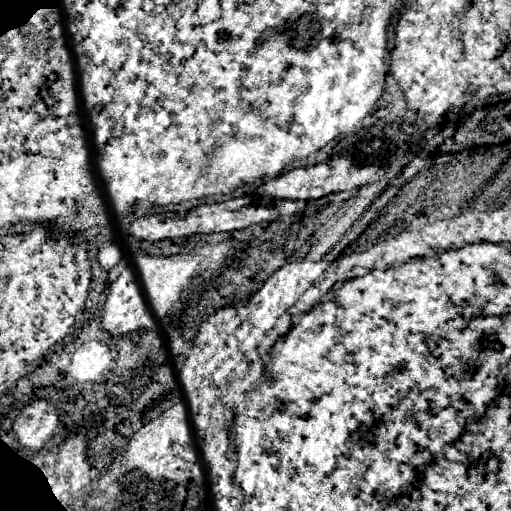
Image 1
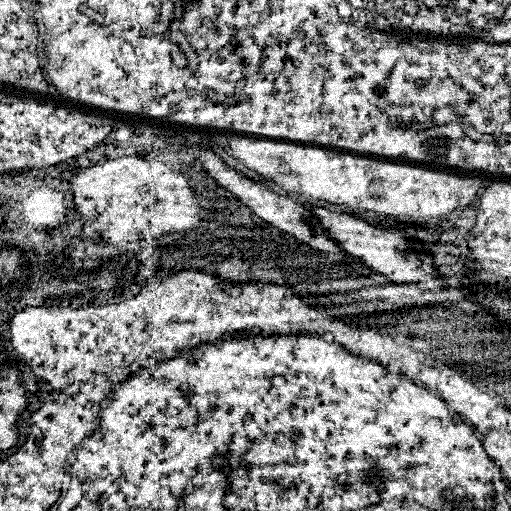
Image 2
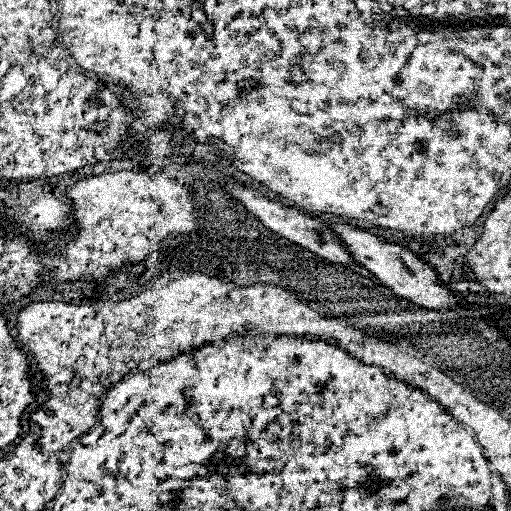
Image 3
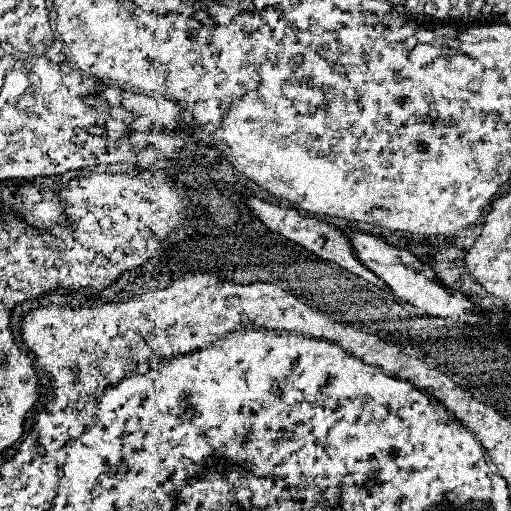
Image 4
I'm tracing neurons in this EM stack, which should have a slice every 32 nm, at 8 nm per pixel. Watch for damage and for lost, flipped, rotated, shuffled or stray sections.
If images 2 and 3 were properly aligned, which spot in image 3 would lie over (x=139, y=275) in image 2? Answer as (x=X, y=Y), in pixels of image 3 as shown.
(x=143, y=275)

